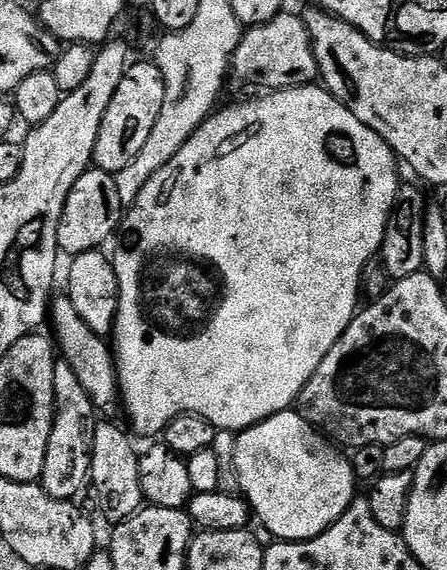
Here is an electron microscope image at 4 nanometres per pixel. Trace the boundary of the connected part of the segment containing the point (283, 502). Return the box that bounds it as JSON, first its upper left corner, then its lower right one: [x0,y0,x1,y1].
[234,409,356,542]

